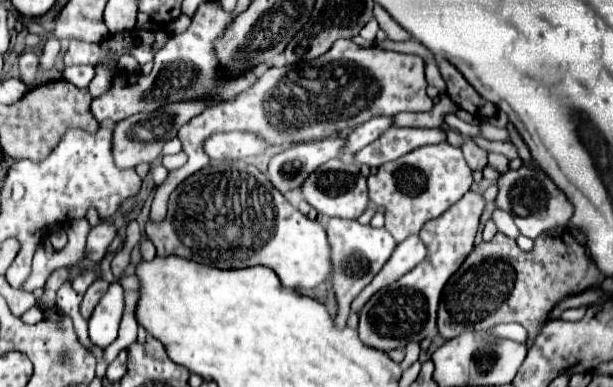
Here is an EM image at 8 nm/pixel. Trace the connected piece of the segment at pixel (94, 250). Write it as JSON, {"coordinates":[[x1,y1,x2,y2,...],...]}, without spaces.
{"coordinates":[[102,222,100,226,92,228,88,234,88,246,86,246,88,258,94,262,100,262,106,256,114,236,116,236,116,228,112,222]]}

